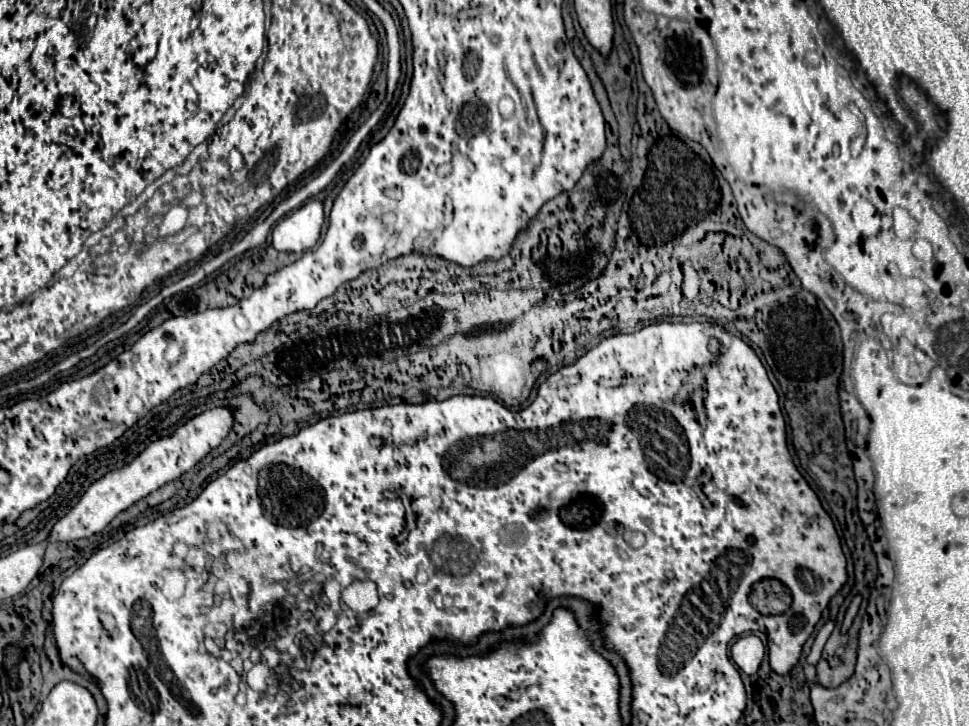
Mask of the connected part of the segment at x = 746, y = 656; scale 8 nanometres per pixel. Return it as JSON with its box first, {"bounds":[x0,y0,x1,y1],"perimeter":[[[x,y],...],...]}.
{"bounds":[732,635,764,675],"perimeter":[[[746,635],[734,641],[732,645],[732,659],[736,661],[736,665],[752,675],[758,671],[762,659],[764,659],[764,643],[760,637],[756,635]]]}

